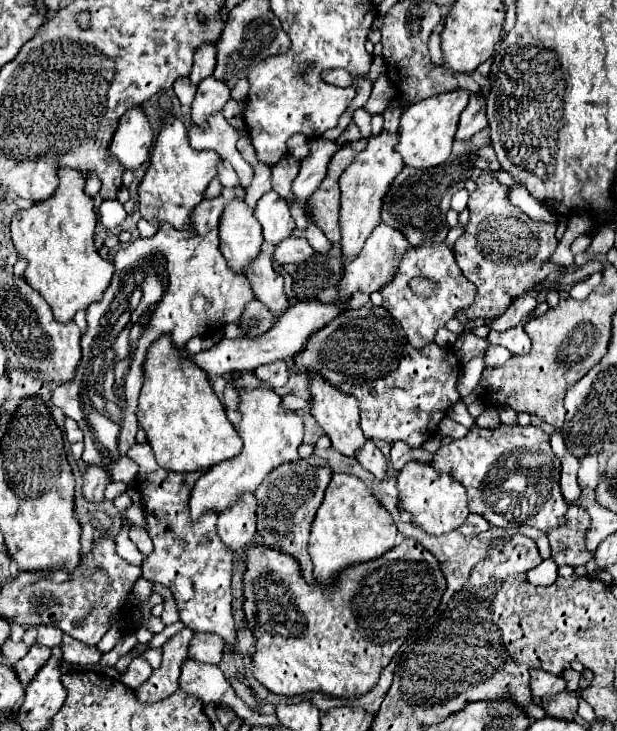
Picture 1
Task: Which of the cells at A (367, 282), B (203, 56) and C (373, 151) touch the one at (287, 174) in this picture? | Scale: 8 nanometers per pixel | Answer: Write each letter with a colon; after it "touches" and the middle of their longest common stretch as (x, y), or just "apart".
A: apart
B: apart
C: apart

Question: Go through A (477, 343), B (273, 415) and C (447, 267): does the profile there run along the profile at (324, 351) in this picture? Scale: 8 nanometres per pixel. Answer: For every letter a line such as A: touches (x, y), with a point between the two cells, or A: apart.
A: touches (457, 354)
B: apart
C: touches (404, 331)

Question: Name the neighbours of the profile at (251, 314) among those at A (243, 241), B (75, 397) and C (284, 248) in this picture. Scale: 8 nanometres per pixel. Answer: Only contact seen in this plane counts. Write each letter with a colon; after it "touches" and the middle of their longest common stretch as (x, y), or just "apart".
A: apart
B: touches (244, 309)
C: apart

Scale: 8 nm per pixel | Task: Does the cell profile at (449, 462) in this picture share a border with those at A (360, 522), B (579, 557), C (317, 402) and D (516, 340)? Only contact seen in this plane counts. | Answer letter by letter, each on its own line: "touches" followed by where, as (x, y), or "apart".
A: apart
B: touches (564, 523)
C: apart
D: apart

